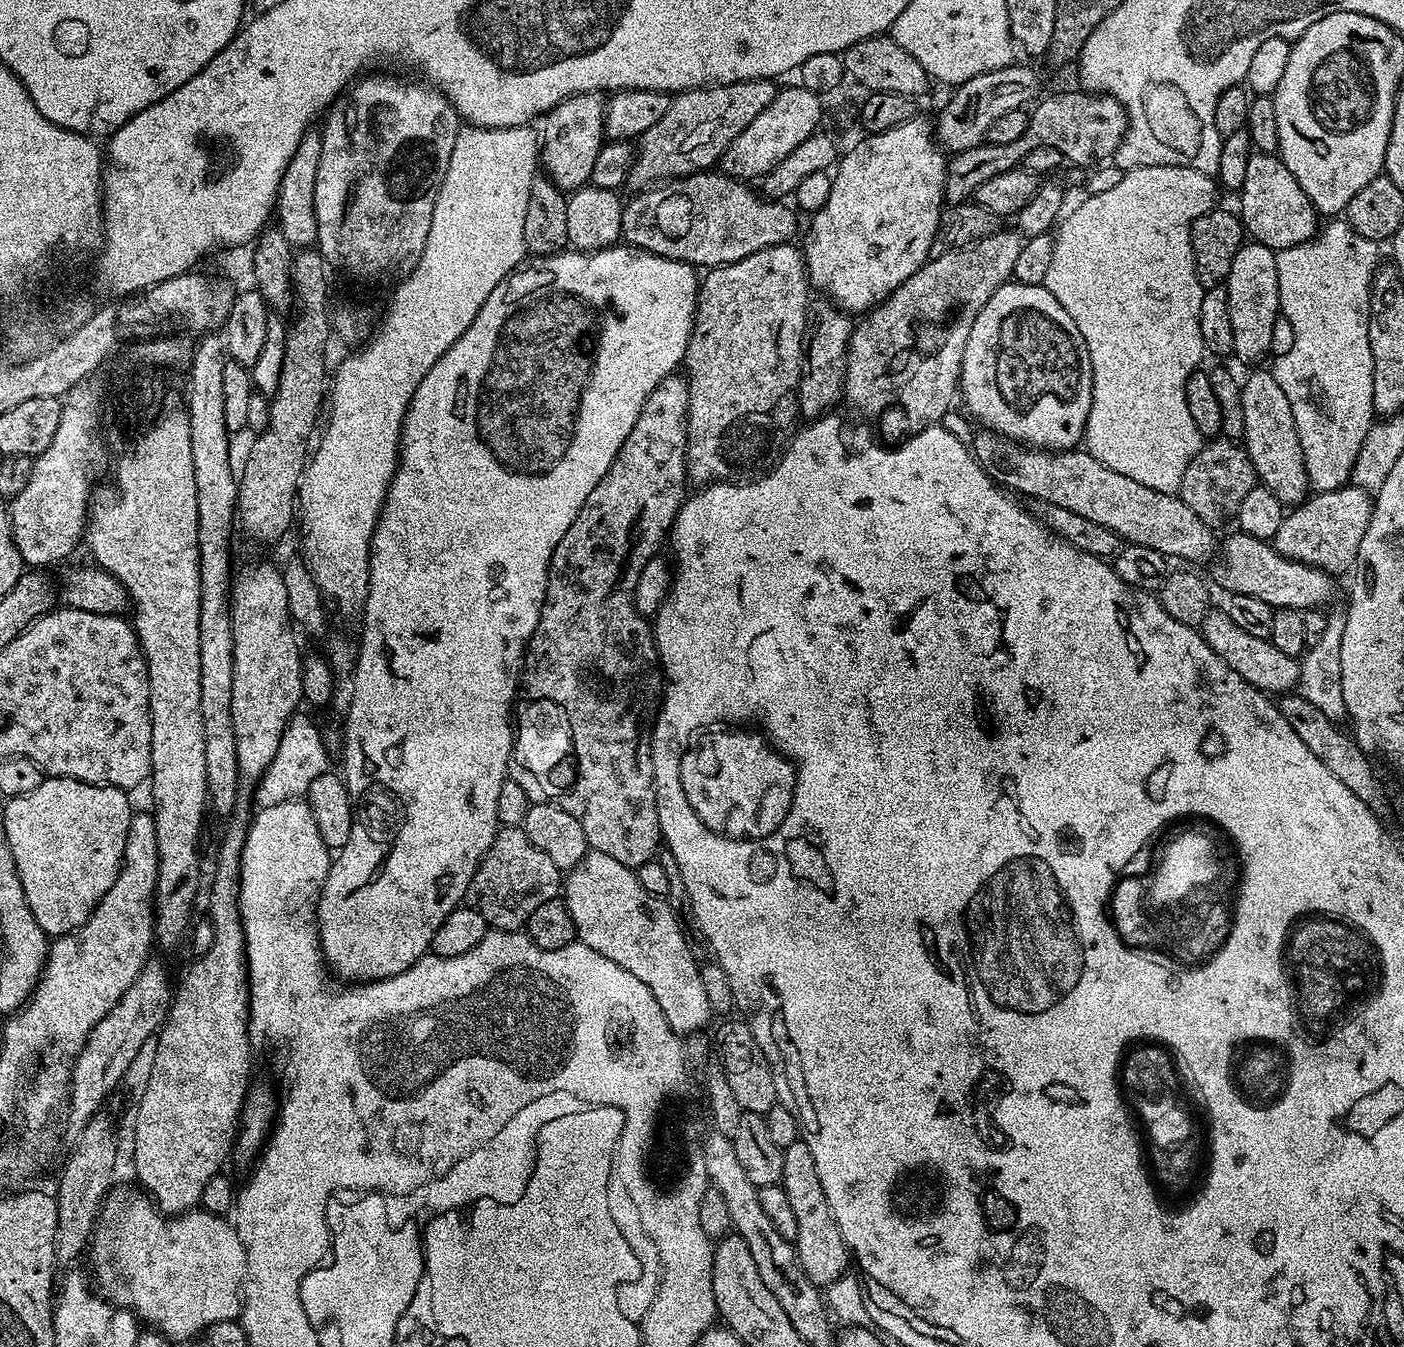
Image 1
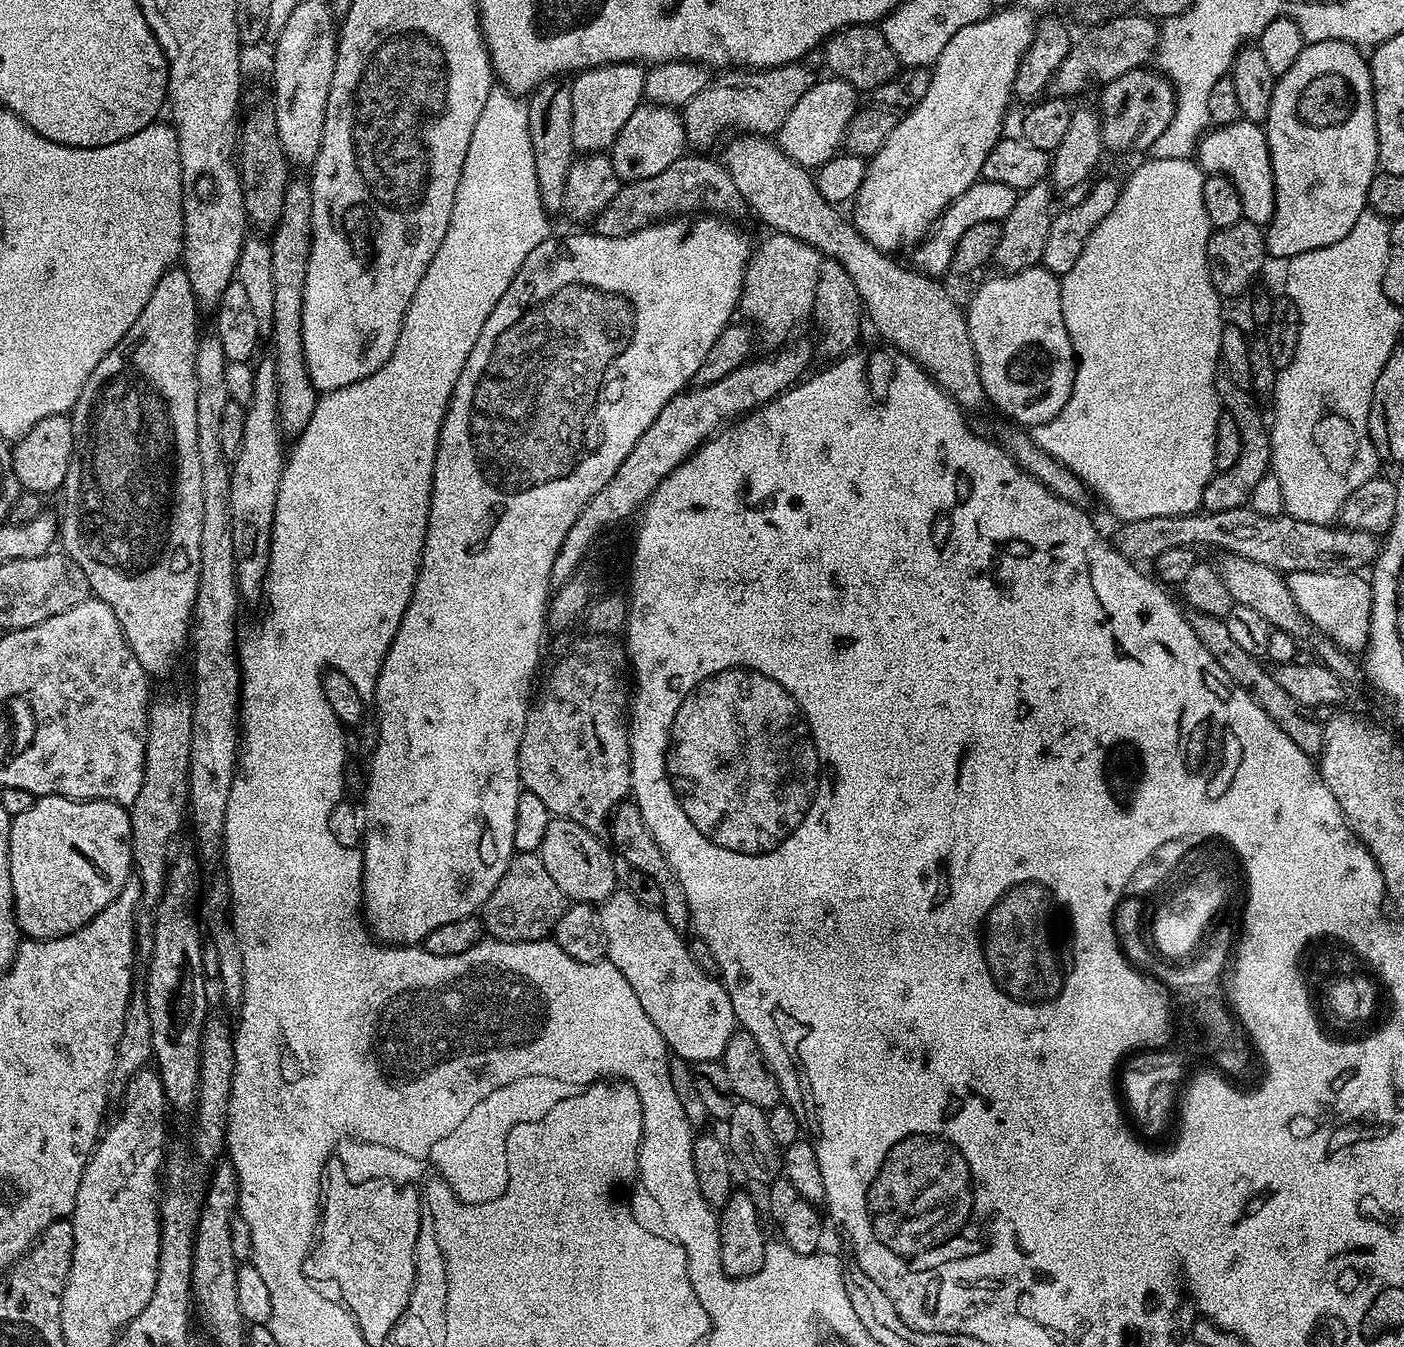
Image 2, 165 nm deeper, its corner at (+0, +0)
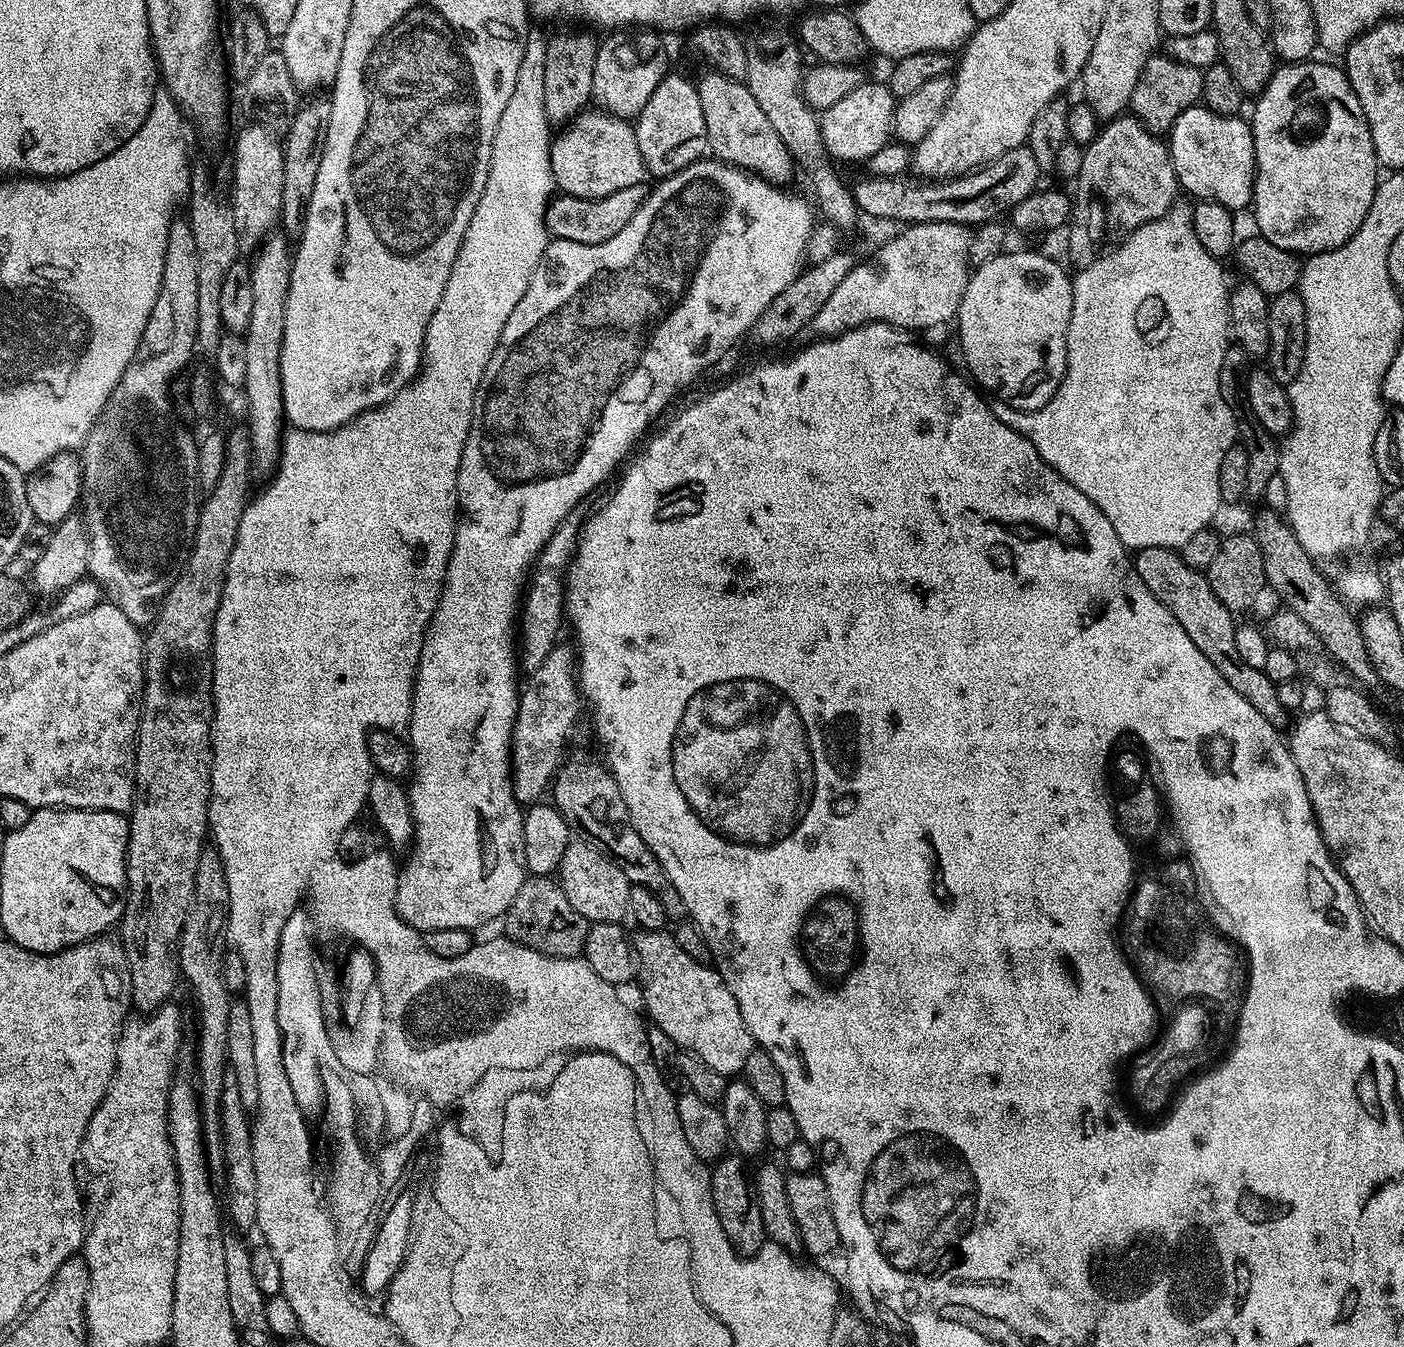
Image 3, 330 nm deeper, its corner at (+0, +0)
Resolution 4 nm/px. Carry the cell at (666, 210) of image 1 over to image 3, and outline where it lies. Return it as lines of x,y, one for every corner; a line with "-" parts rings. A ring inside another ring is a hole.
644,184
625,186
623,190
614,190
614,194
606,194
601,200
578,198
563,194
553,195
544,210
544,225
549,237
566,242
582,242
583,244
597,244
606,242
638,214
642,202
647,198
649,189

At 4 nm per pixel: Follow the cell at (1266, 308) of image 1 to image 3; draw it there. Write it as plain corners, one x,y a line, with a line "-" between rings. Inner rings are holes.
1301,62
1298,64
1285,63
1284,68
1277,67
1268,80
1264,91
1255,97
1256,109
1250,115
1252,137
1254,138
1254,158
1256,159
1256,181
1252,187
1252,202
1250,212
1256,215
1255,231
1274,246
1278,246
1287,252
1297,254
1315,254
1317,252
1329,252
1338,246
1342,246
1362,226
1362,218
1366,218
1366,210
1374,202
1376,185
1378,183
1378,165
1376,163
1376,151
1374,142
1370,138
1368,120
1364,116
1362,106
1354,94
1354,90
1348,81
1343,67
1332,64
1312,64
1313,62

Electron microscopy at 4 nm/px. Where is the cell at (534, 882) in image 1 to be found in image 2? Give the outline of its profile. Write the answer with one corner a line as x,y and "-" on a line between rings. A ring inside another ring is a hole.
516,852
512,861
506,866
506,874
502,874
498,886
494,886
490,898
484,903
482,919
487,935
493,940
505,940
506,942
542,940
555,929
556,920
560,917
565,904
566,898
558,890
558,882
550,878
546,866
542,866
539,855
536,852

